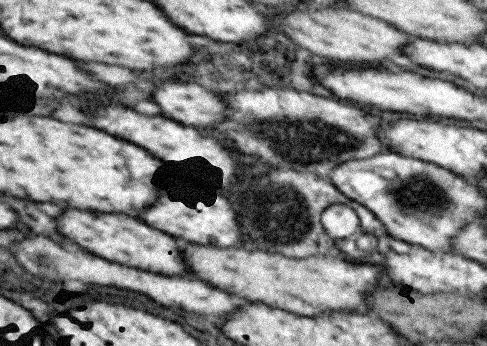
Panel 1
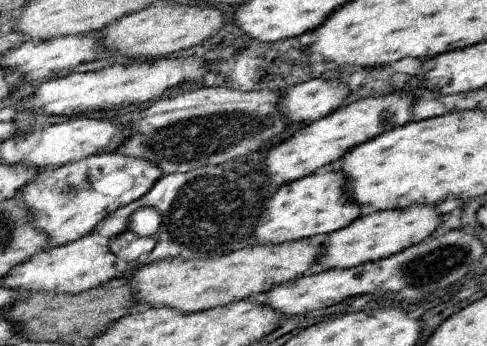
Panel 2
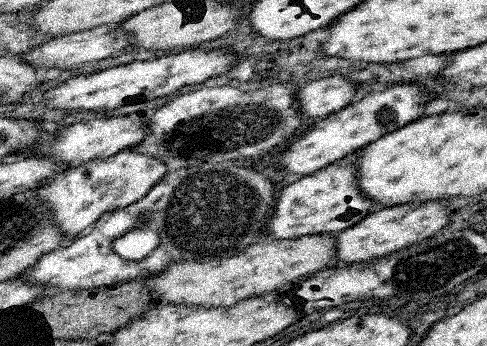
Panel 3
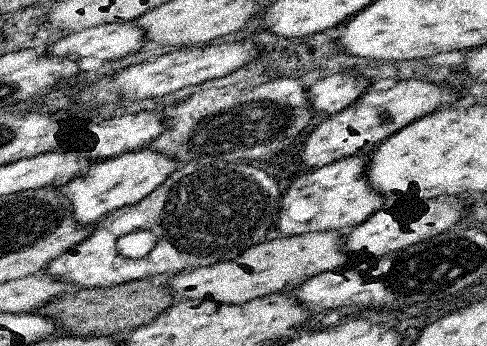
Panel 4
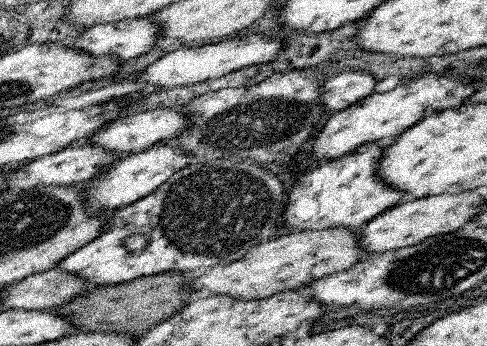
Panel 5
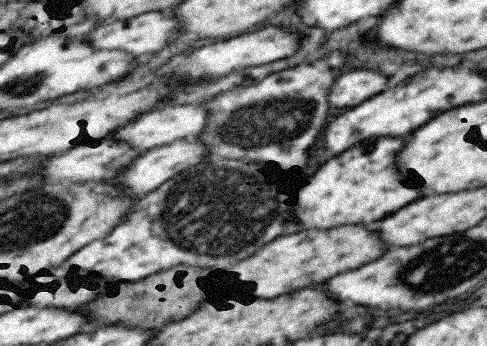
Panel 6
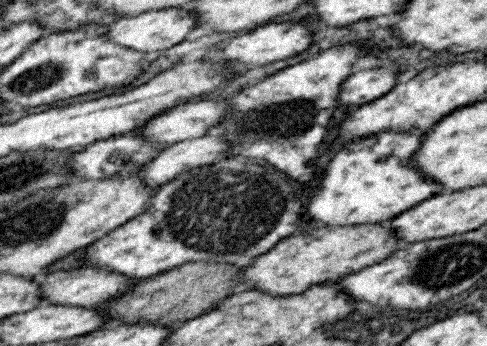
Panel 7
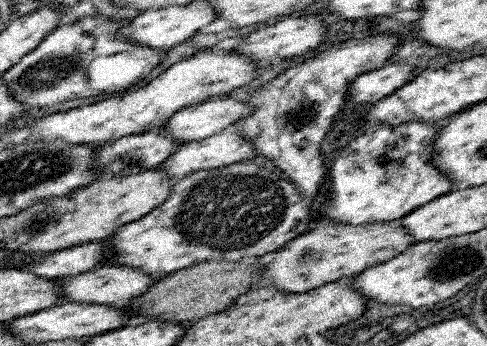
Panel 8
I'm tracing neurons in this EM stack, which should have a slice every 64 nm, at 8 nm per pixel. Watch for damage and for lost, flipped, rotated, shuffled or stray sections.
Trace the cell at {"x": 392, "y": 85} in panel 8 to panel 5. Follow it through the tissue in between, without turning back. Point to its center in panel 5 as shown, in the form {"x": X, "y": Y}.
{"x": 339, "y": 92}

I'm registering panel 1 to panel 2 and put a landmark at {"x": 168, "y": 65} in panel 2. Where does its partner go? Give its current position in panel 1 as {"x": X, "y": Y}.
{"x": 318, "y": 65}

